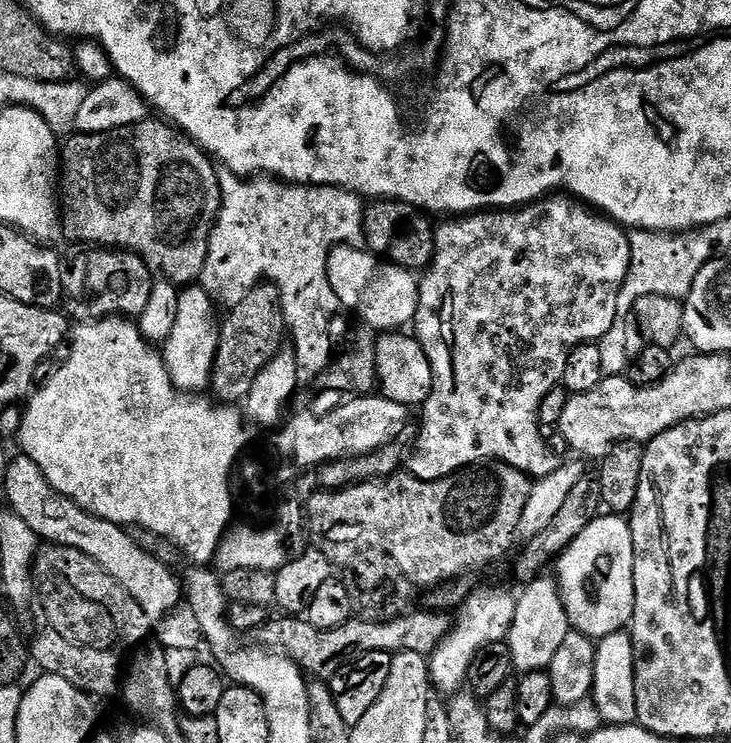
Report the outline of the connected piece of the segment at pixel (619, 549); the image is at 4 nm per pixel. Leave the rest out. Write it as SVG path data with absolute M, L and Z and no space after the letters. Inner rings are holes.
M601 514L570 542L570 546L560 553L555 561L555 583L560 589L560 599L564 601L564 613L568 615L569 625L575 631L589 638L603 638L612 632L621 631L631 621L634 586L632 585L632 526L623 515Z

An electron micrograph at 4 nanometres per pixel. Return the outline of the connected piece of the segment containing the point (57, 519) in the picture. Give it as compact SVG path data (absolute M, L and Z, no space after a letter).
M17 455L8 465L6 482L2 492L8 495L7 507L16 513L30 530L41 541L49 545L60 544L63 548L73 548L98 562L128 593L138 602L138 606L146 614L153 626L155 639L165 649L176 652L188 652L191 648L201 647L202 637L198 618L194 618L194 610L187 606L176 608L182 604L182 584L172 577L172 572L160 560L155 560L144 548L139 548L125 529L119 524L109 524L89 516L72 500L58 494L46 482L42 470L34 466L29 456Z

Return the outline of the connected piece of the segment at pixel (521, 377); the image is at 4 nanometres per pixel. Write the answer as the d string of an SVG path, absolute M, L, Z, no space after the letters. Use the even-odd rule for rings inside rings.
M549 194L542 200L511 210L485 210L460 214L445 220L448 221L441 228L439 226L435 229L432 263L418 280L420 297L414 321L414 335L424 348L432 367L432 393L422 406L424 421L420 424L420 437L414 440L414 447L407 457L407 471L420 480L440 480L451 472L459 472L461 468L474 464L499 462L517 468L529 478L552 475L561 466L562 460L559 455L550 454L547 439L543 435L540 437L542 428L537 423L539 406L561 383L569 352L582 343L599 342L618 321L618 313L621 311L618 306L620 287L624 284L632 261L628 232L616 221L567 194Z

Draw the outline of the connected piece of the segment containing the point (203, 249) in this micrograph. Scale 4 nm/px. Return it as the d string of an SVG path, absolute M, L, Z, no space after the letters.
M149 118L109 132L76 132L72 134L65 144L63 141L58 152L58 196L62 201L63 235L65 232L70 239L77 240L80 244L101 244L99 247L104 250L123 250L141 256L153 274L159 274L163 279L177 286L192 286L199 281L202 270L206 266L210 234L220 213L220 177L212 157L179 128L163 119Z

